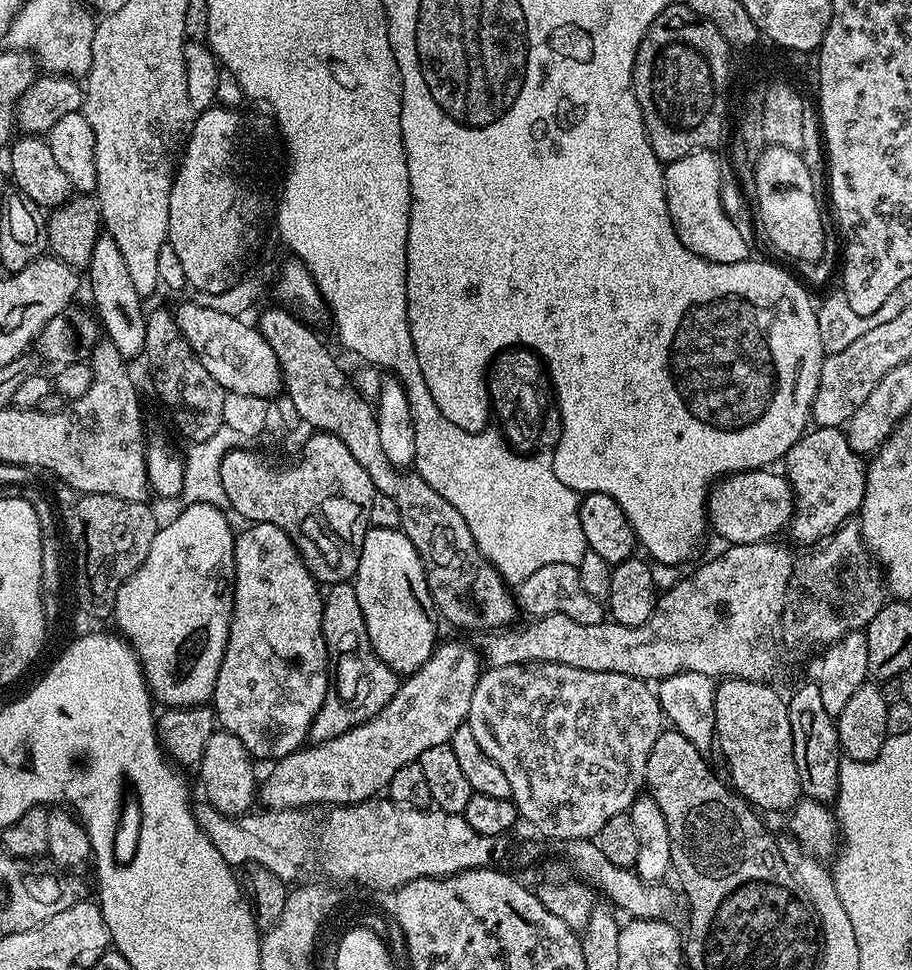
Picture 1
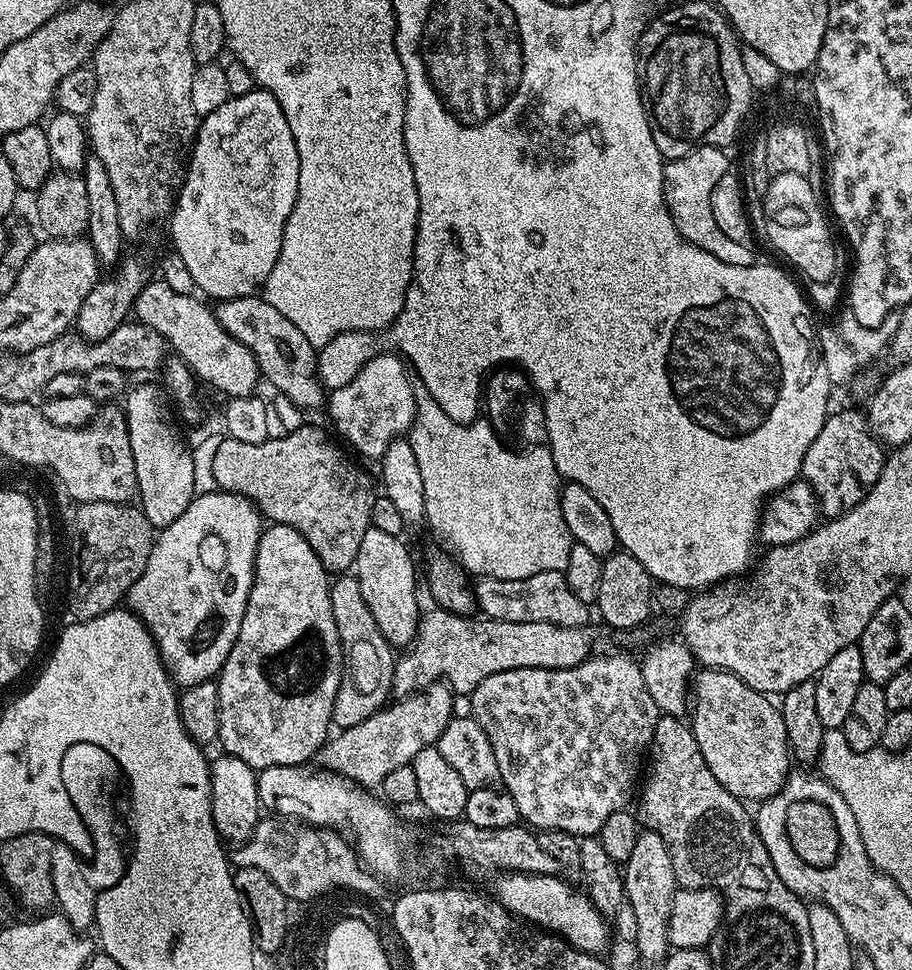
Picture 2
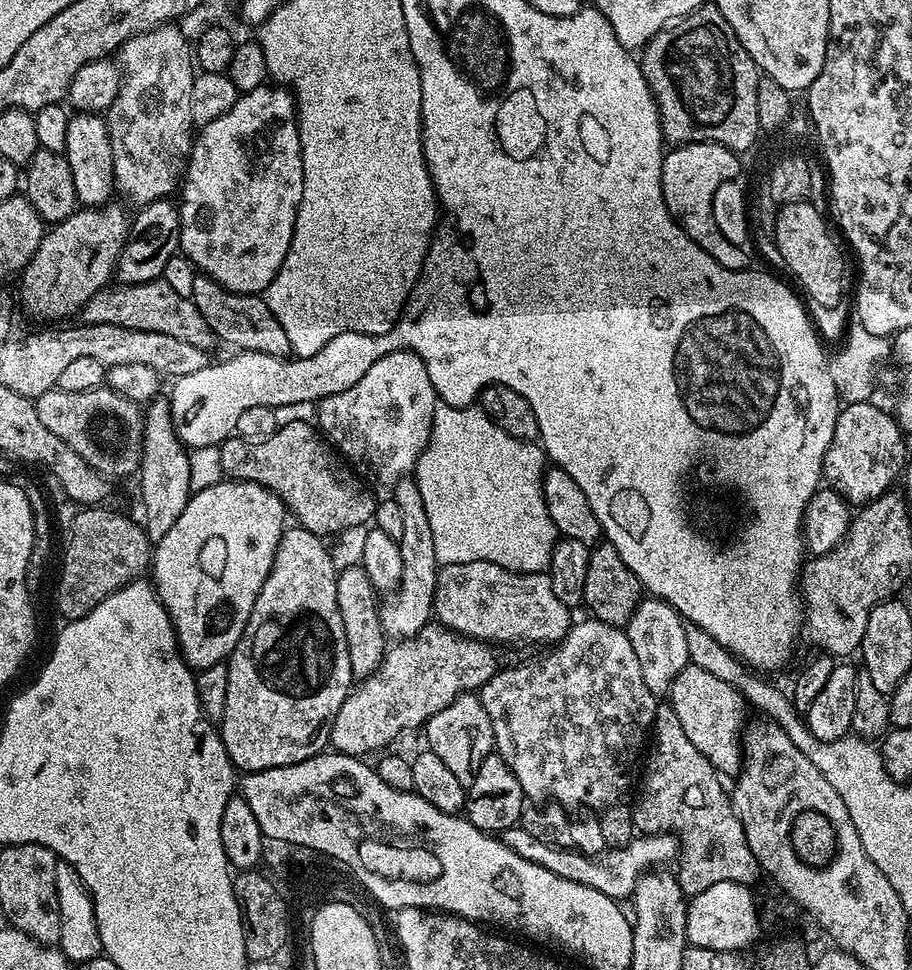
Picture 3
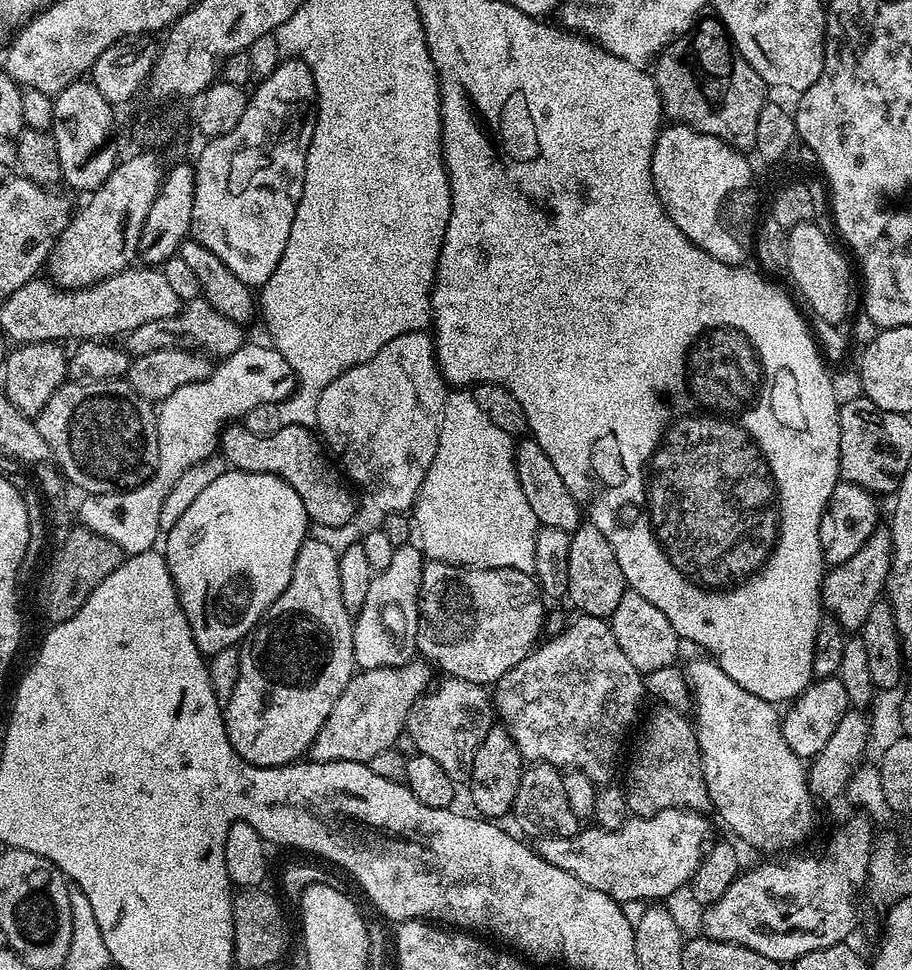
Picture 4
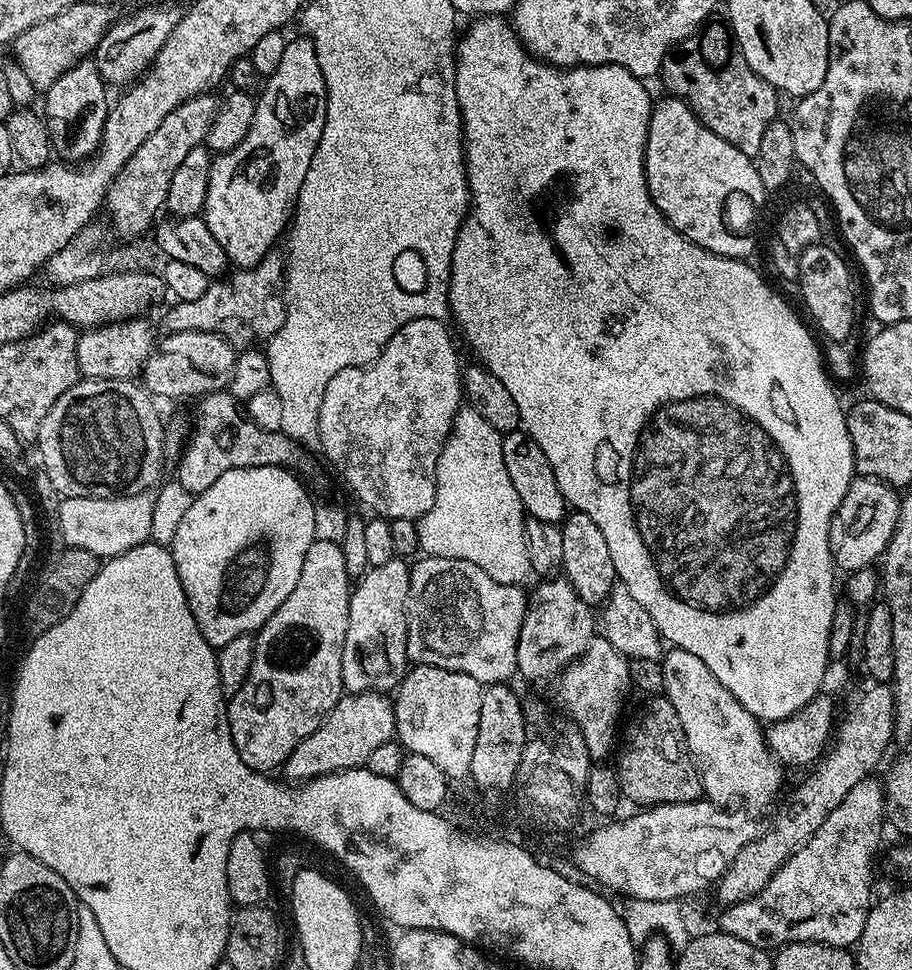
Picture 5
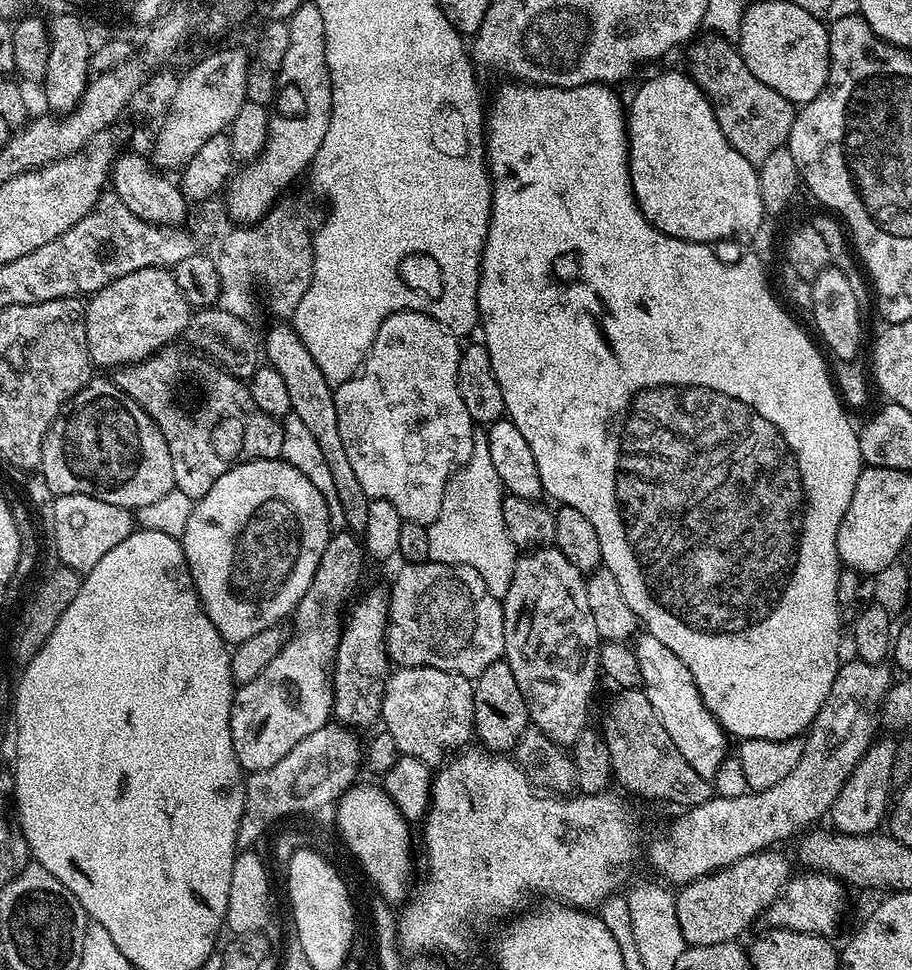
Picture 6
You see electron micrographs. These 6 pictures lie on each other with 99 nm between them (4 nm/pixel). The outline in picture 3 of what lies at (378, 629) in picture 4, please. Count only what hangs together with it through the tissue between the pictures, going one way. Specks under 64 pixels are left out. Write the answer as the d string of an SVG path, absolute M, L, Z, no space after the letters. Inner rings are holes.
M405 478L394 486L394 498L402 510L402 538L398 541L402 554L402 578L400 585L379 605L380 625L392 638L418 634L433 619L432 603L436 589L438 561L434 554L434 534L426 518L426 506L422 506L422 494L415 479Z

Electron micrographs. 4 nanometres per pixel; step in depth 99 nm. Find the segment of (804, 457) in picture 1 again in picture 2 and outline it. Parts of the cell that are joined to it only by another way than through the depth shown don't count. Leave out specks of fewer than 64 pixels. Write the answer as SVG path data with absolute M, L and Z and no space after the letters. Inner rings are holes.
M844 408L841 412L833 411L825 420L822 430L818 430L818 438L810 442L810 450L806 450L806 458L800 467L802 478L814 490L816 503L825 517L840 516L849 512L875 486L882 474L882 466L886 459L885 445L877 440L876 435L868 427L868 417L863 411L855 412L852 408Z

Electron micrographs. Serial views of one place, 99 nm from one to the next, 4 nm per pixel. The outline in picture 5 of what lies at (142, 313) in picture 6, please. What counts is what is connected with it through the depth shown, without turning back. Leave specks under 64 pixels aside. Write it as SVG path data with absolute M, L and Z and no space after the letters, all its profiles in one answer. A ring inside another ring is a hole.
M148 318L115 320L112 324L101 324L99 328L83 329L78 335L78 366L80 375L86 380L132 380L144 371L144 363L156 346L158 332L152 329Z

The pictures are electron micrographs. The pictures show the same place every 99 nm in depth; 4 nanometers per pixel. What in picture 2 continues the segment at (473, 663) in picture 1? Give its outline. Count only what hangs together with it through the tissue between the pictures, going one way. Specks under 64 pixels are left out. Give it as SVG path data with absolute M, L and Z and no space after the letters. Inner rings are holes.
M443 682L431 684L423 692L414 692L397 699L397 704L389 703L370 718L358 722L358 726L337 731L320 749L319 763L329 772L350 778L361 788L379 789L382 778L386 778L390 770L398 770L398 766L411 764L418 750L435 745L454 715L452 699L452 689Z

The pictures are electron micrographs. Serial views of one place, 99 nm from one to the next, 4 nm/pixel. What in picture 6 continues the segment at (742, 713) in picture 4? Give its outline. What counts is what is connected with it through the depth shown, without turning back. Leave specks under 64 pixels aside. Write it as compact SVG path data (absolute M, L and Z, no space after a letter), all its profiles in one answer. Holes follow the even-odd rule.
M646 630L635 637L634 651L638 658L640 683L646 698L650 698L650 706L654 706L654 714L658 714L662 726L666 726L670 742L678 746L678 754L682 754L682 758L686 758L686 762L690 762L690 766L694 766L700 776L712 778L724 764L729 737L704 705L690 670L686 670L686 662L682 662L682 658L678 658L670 646L658 642L658 638Z

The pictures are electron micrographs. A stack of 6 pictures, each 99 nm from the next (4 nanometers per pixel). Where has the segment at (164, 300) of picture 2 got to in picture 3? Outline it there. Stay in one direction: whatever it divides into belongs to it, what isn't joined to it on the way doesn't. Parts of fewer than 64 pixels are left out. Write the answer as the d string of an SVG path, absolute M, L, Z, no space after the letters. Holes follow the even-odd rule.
M162 278L141 284L105 287L104 291L94 294L86 301L82 309L82 320L86 324L154 330L158 334L170 334L170 338L179 338L181 342L190 342L190 346L205 350L211 349L211 344L214 344L212 332L206 326L202 314L198 314L198 306L194 306L189 297L177 294L172 287L166 286Z

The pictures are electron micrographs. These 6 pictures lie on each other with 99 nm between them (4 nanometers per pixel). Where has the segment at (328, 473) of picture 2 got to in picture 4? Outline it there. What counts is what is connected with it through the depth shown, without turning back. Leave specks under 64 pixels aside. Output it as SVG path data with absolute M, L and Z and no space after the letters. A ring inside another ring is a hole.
M232 422L221 432L218 445L219 455L223 456L225 465L231 466L235 471L265 472L285 480L298 494L298 498L302 498L302 504L306 506L306 514L312 524L343 528L353 523L356 500L352 497L353 489L346 483L341 469L329 459L326 452L324 457L323 451L325 449L317 433L300 424L285 424L274 434L259 436L250 434L250 430L246 430L243 423Z

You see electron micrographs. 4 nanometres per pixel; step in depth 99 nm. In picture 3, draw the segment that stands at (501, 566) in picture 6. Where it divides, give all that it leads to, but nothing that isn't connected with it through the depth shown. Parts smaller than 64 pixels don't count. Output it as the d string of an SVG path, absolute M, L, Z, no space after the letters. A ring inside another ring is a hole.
M437 403L436 409L434 410L434 418L432 419L432 429L430 430L428 445L426 446L426 450L422 450L422 454L418 458L418 462L416 463L416 467L414 469L414 479L416 485L418 486L418 490L422 494L422 506L426 506L426 518L428 521L430 521L430 531L434 534L434 554L436 555L437 561L439 561L441 565L446 565L461 564L462 562L478 562L479 560L485 560L486 562L494 562L495 564L497 564L498 566L502 566L503 568L509 568L511 572L544 572L545 569L547 569L548 567L548 563L550 562L552 546L556 543L558 539L558 533L556 527L554 526L554 522L550 522L550 514L546 514L546 504L544 502L544 499L542 498L542 490L540 489L540 483L542 483L544 480L545 467L546 453L539 443L525 442L519 440L518 438L514 438L510 434L506 434L506 430L502 430L500 427L498 427L498 425L496 425L495 422L491 420L488 415L485 414L483 408L476 406L469 410L468 408L455 408L454 406L450 406L449 404Z

